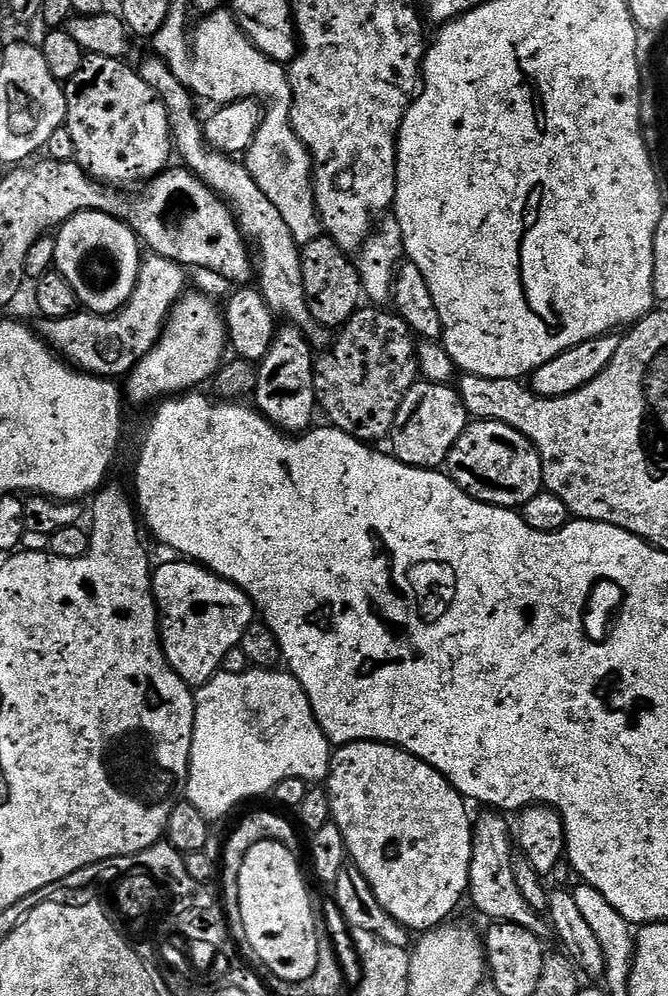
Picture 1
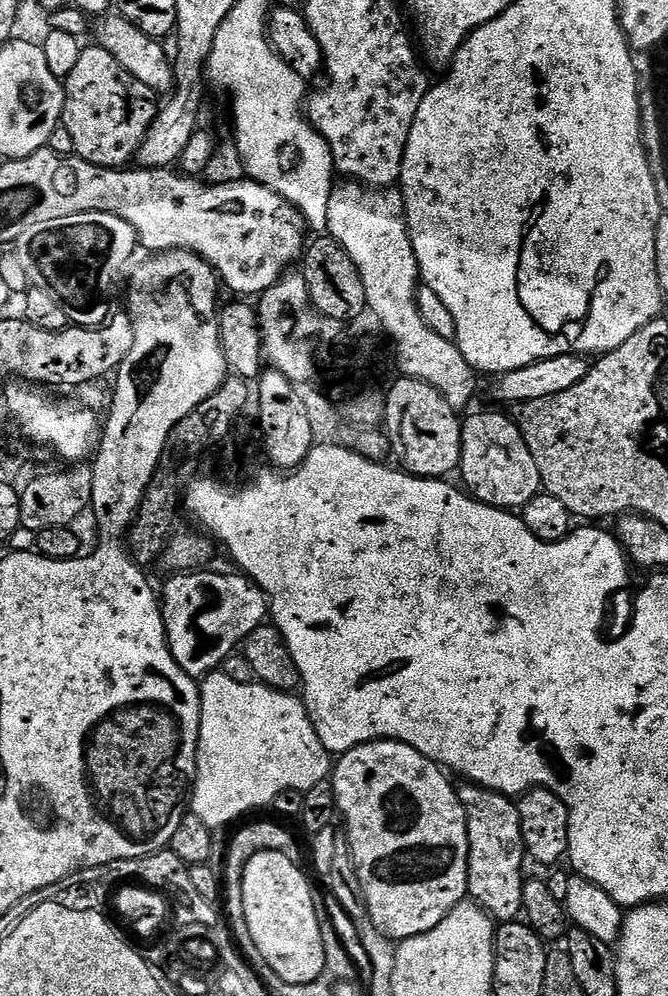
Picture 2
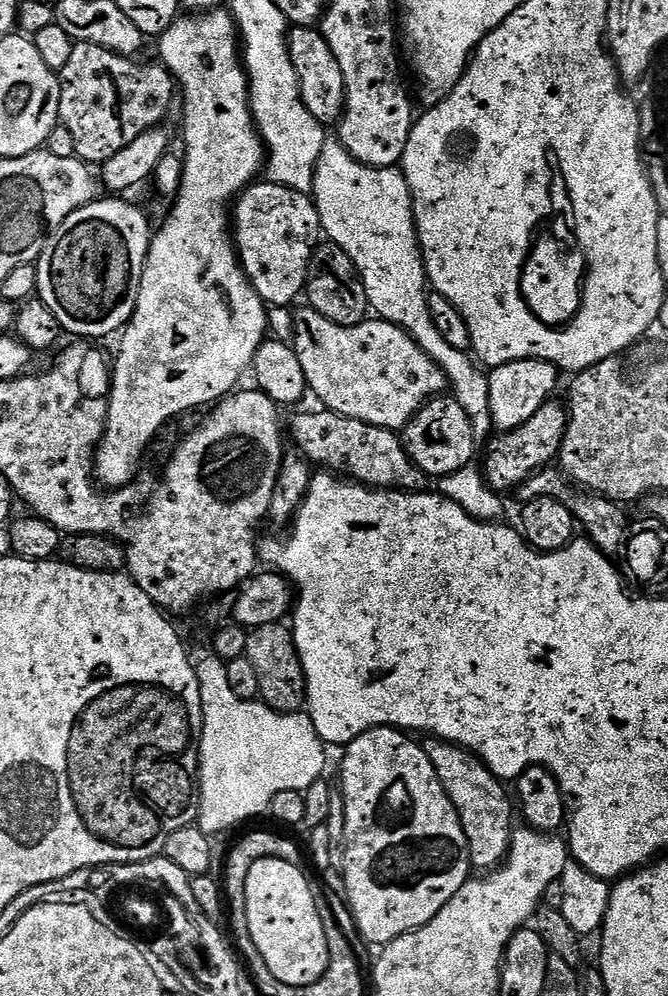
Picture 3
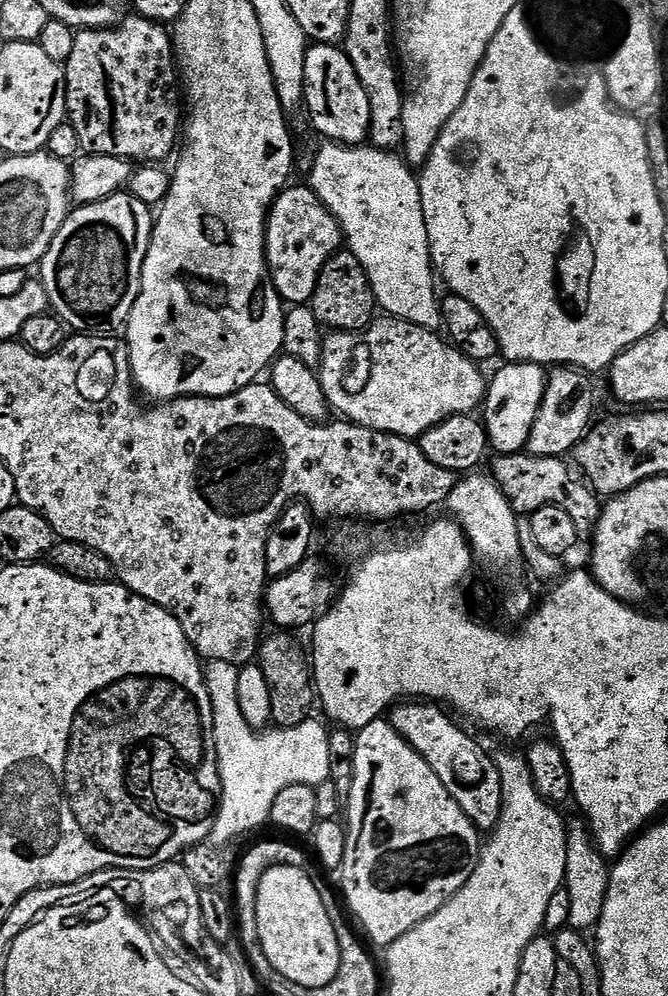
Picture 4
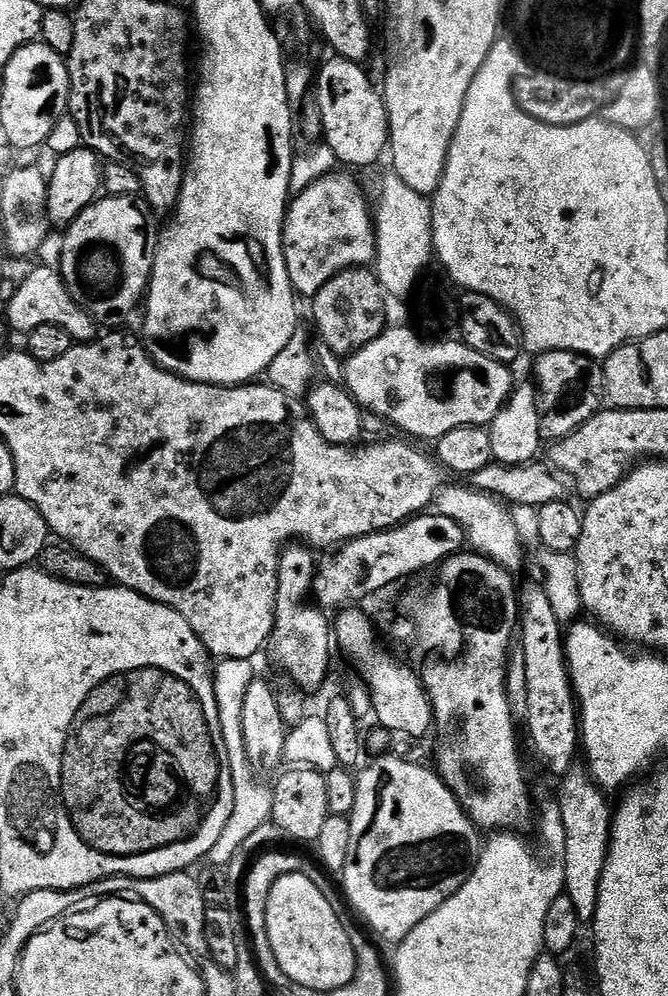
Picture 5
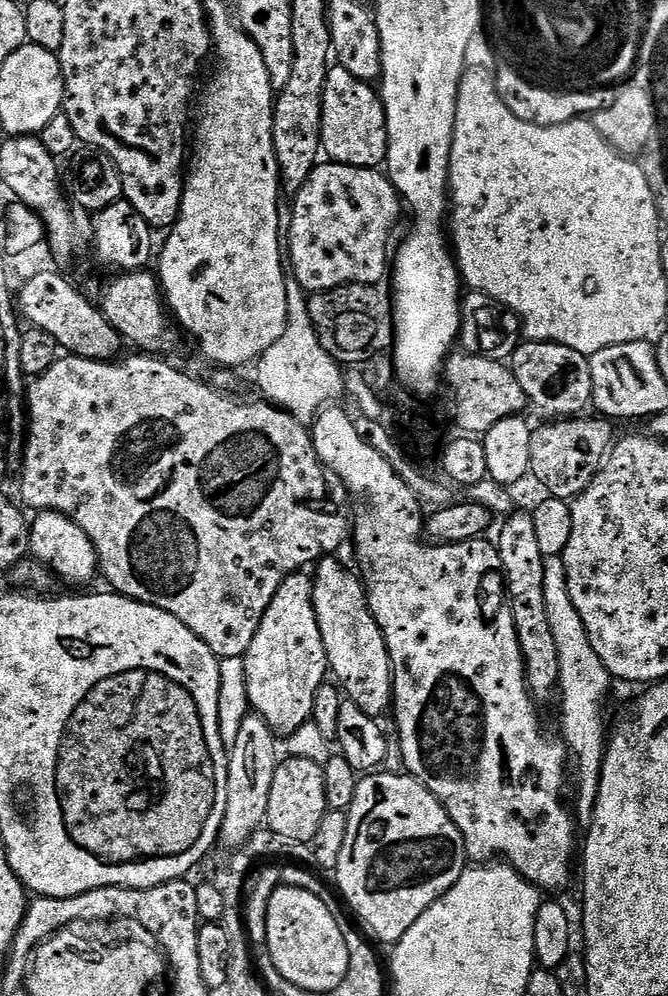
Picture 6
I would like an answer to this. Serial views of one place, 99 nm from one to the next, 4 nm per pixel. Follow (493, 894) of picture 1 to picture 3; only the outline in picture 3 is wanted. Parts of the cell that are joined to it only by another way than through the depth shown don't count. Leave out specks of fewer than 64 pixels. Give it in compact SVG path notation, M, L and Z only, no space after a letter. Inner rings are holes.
M456 746L449 747L447 750L449 752L446 752L446 759L452 762L452 768L441 768L436 764L436 773L440 775L440 781L448 792L450 802L454 802L454 806L458 810L458 818L464 827L473 869L496 870L508 859L508 853L512 847L512 834L514 831L514 823L512 824L513 797L512 800L508 797L508 792L504 789L507 787L477 756L473 756L471 752L461 750Z

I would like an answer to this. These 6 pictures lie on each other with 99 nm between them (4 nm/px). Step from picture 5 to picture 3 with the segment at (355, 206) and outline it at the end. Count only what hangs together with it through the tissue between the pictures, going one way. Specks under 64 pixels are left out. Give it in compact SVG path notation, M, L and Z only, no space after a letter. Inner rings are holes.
M260 183L250 184L235 201L234 243L240 267L265 305L287 308L291 300L301 299L308 283L308 264L322 236L319 212L309 193Z

